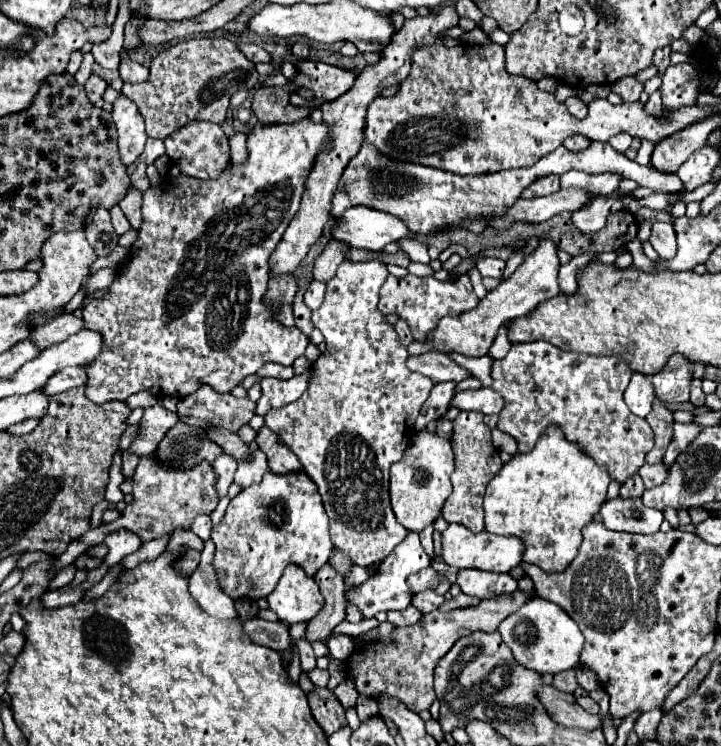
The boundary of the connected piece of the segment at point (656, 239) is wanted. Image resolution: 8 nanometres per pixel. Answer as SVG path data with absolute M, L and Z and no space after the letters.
M663 222L653 224L653 232L651 232L649 242L653 244L653 248L657 250L661 260L669 260L675 256L677 234L675 234L675 228L671 224L663 224Z

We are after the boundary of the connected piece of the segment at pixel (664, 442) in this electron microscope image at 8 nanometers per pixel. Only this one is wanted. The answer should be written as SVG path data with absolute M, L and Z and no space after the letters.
M655 400L653 410L647 416L647 422L655 434L655 448L647 454L647 464L657 464L663 460L665 450L673 438L673 414L669 408Z

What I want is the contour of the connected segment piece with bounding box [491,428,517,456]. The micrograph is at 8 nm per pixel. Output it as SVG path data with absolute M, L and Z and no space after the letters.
M493 428L491 434L493 434L493 442L495 442L495 446L499 450L503 450L503 452L507 452L511 456L517 452L517 440L513 436L509 436L509 434L505 434L505 432L497 430L497 428Z

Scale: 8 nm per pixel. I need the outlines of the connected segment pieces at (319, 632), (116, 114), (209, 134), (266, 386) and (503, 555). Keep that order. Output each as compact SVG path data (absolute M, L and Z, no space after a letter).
M329 562L315 574L315 580L325 598L325 606L321 608L321 614L317 614L313 622L309 622L309 628L305 632L305 638L309 642L325 640L331 634L331 630L345 620L347 610L343 578L337 574L337 570L331 570Z
M121 96L119 100L113 102L111 114L113 114L113 122L115 122L117 132L119 132L117 144L119 144L121 160L129 166L131 162L137 160L137 156L145 148L147 134L145 134L143 118L141 118L137 106L125 96Z
M209 122L185 124L175 134L165 138L165 146L167 146L167 156L171 158L171 162L175 162L181 168L183 174L201 180L217 178L229 160L229 140L225 132L217 124L209 124Z
M313 366L305 370L299 376L293 376L289 380L279 380L279 378L263 378L261 388L263 394L257 402L257 414L265 416L271 408L281 408L289 402L295 402L309 386L309 378L313 376Z
M449 524L449 528L441 534L443 536L443 558L447 564L455 568L479 568L485 572L509 572L511 568L521 564L521 546L519 538L489 534L487 530L473 534L463 524Z

